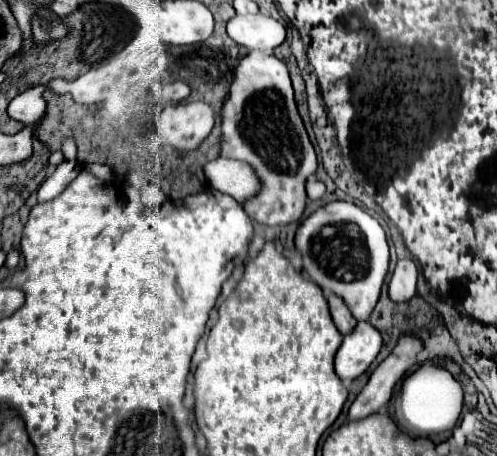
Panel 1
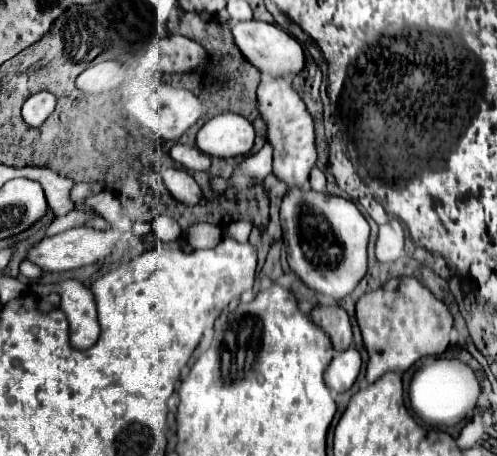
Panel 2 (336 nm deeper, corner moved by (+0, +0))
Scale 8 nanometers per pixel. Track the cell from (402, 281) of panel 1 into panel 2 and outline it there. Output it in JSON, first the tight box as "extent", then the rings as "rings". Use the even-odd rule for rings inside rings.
{"extent":[375,219,405,263],"rings":[[[397,219],[379,225],[379,233],[375,241],[375,253],[379,261],[383,263],[395,261],[397,257],[403,255],[403,245],[405,245],[405,231]]]}

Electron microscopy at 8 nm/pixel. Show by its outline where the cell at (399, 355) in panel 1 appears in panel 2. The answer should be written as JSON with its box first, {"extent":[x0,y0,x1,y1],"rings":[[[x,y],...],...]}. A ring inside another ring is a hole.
{"extent":[355,277,453,383],"rings":[[[395,277],[395,279],[389,279],[383,287],[361,295],[359,301],[355,303],[355,315],[357,315],[357,325],[361,329],[363,347],[369,355],[369,361],[367,361],[367,381],[369,383],[377,381],[381,375],[389,371],[407,371],[421,357],[441,355],[449,347],[453,315],[449,313],[449,307],[439,297],[435,297],[417,277]]]}

